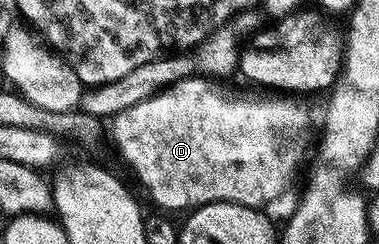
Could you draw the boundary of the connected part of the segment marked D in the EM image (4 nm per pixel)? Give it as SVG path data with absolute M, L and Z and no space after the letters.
M193 77L182 79L178 83L171 84L170 87L163 88L157 94L151 96L150 99L142 100L139 104L132 105L131 108L124 109L123 112L113 116L114 123L114 143L118 146L118 151L122 154L122 159L128 166L134 170L136 178L142 182L144 190L150 194L155 205L163 212L182 211L189 212L196 207L203 207L206 203L235 203L236 205L244 205L245 207L265 208L265 203L270 203L273 199L278 199L286 191L286 186L290 183L290 178L294 175L294 151L290 146L294 143L294 134L302 131L306 127L306 111L298 103L290 97L280 97L284 99L262 99L256 101L254 99L229 99L226 95L214 91L214 87L209 78Z

